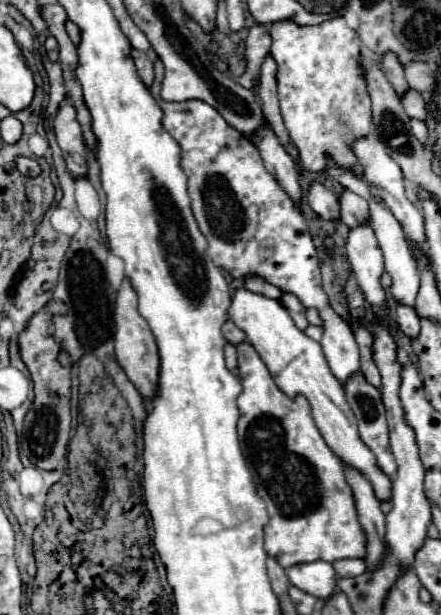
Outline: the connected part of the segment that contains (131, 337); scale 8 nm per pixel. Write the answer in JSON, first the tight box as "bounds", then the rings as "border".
{"bounds":[115,278,159,402],"border":[[[127,278],[123,280],[123,286],[121,286],[119,294],[117,294],[115,324],[117,324],[117,332],[115,332],[115,356],[117,356],[117,362],[121,364],[121,368],[125,370],[127,378],[133,382],[133,386],[137,388],[141,398],[145,402],[149,402],[149,398],[153,398],[153,390],[157,390],[159,354],[157,354],[155,338],[153,338],[151,330],[147,328],[147,322],[137,312],[137,294],[131,288]]]}

